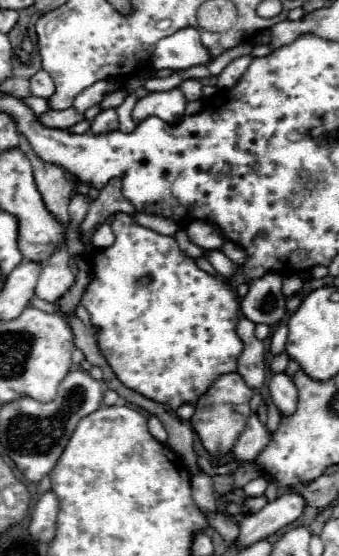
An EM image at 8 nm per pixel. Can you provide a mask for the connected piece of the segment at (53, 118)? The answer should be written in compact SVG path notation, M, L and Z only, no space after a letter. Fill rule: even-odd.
M71 107L71 109L65 109L65 111L53 111L53 109L51 109L51 111L43 113L39 119L41 119L43 125L47 125L47 127L55 127L55 129L69 129L69 127L73 127L75 123L83 121L85 115L77 113L77 111Z

